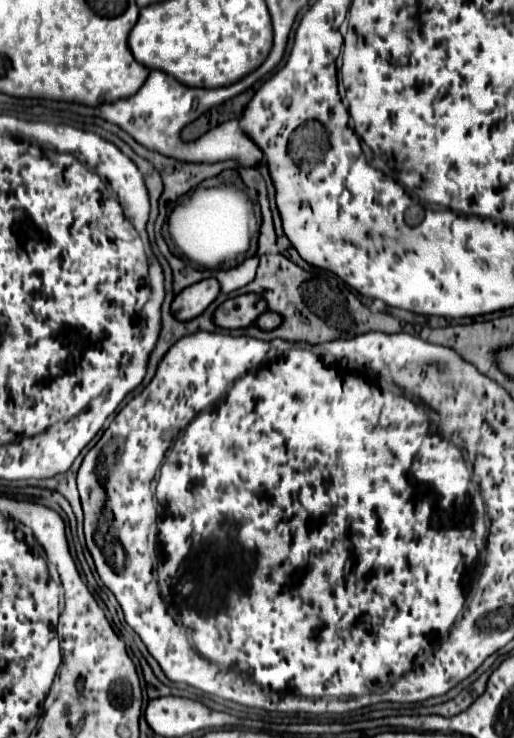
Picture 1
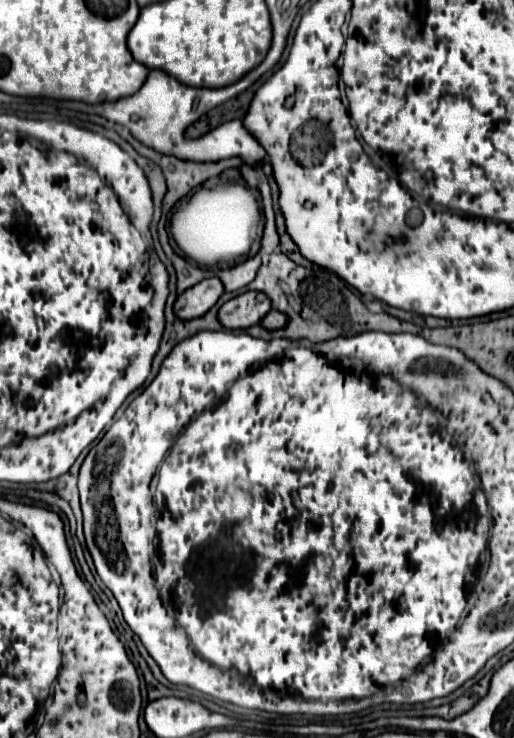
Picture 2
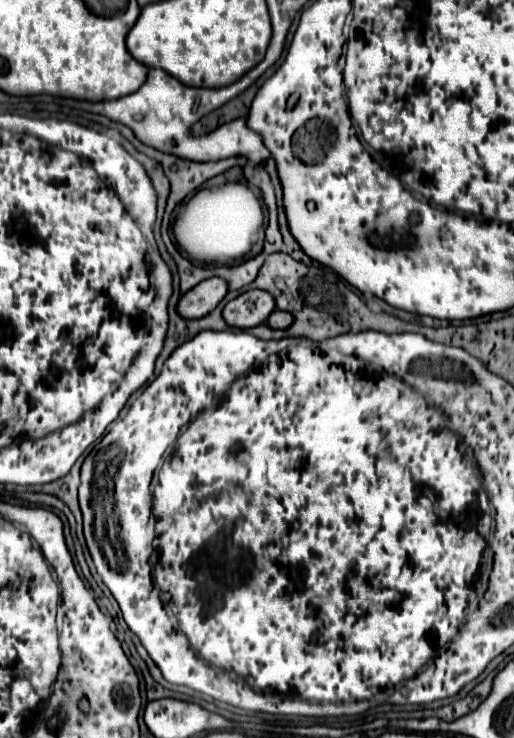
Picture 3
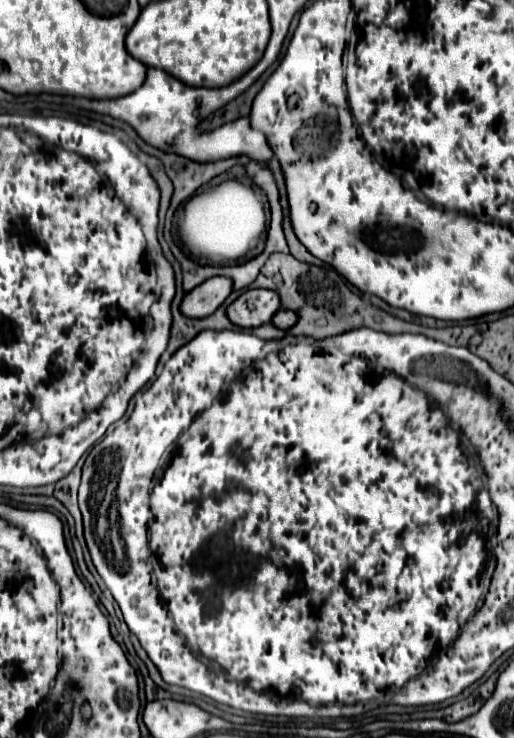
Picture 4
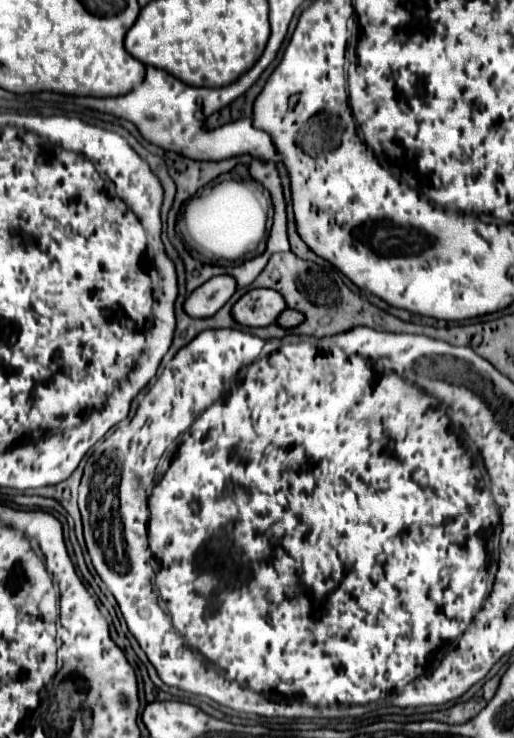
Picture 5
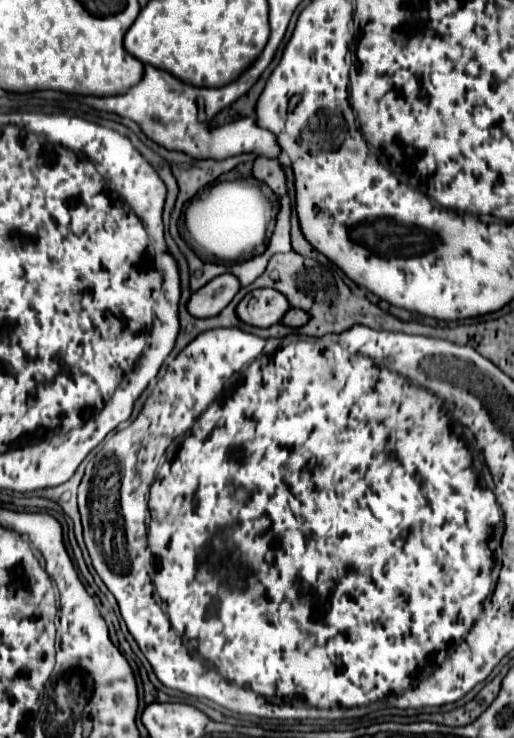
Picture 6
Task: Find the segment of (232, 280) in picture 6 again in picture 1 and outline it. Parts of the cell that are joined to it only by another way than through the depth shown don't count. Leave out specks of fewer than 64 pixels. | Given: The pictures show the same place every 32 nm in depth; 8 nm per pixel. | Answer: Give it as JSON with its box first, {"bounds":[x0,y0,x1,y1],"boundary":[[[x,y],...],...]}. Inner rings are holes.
{"bounds":[170,278,220,322],"boundary":[[[214,278],[196,282],[174,296],[174,300],[170,304],[170,312],[176,320],[182,320],[182,322],[192,320],[192,318],[200,316],[214,302],[218,292],[220,292],[220,288]]]}

